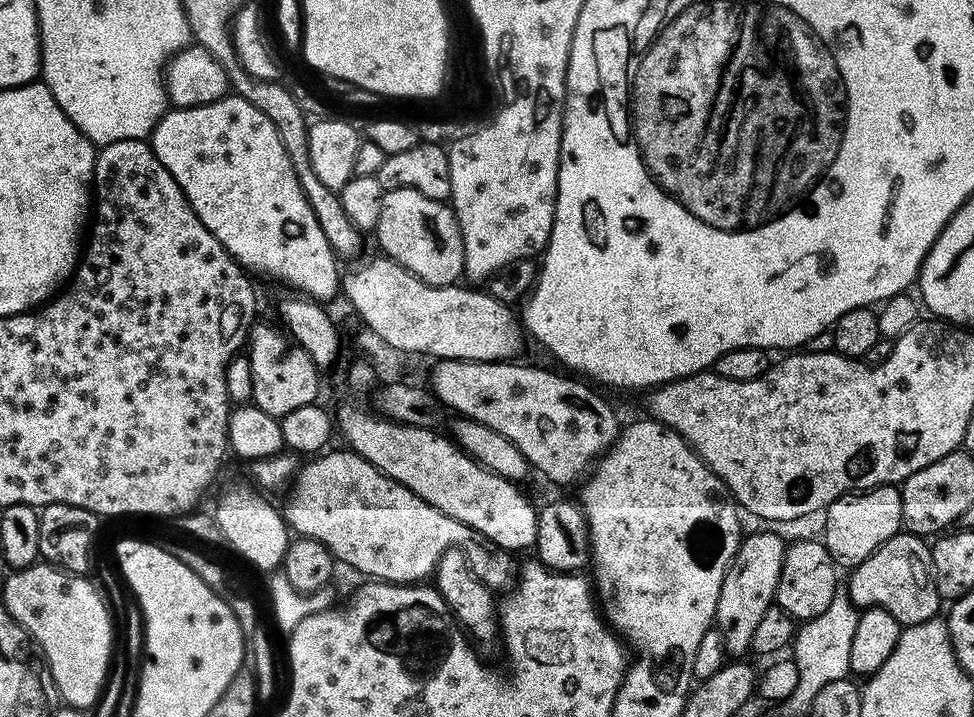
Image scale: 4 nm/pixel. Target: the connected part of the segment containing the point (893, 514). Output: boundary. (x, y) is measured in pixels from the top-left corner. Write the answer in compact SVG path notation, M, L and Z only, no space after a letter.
M881 486L867 490L857 490L847 496L840 496L829 504L822 513L824 536L822 543L832 555L833 562L841 569L857 568L882 542L897 536L902 530L902 498L899 487Z

